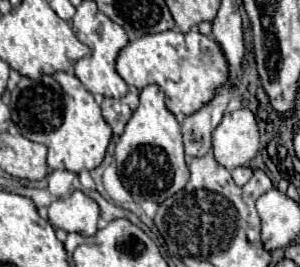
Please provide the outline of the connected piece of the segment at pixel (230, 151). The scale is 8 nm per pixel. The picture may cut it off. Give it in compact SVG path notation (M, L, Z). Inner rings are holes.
M237 109L233 113L223 115L223 121L217 125L213 131L213 153L215 161L223 165L225 169L235 169L235 167L245 167L259 149L259 129L255 123L255 117L249 109Z

